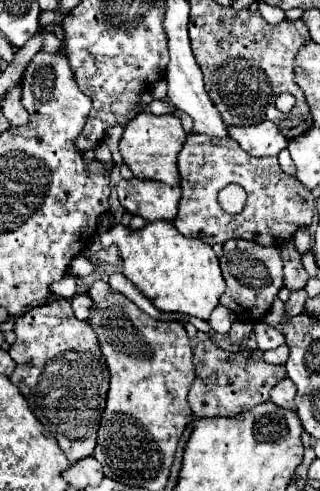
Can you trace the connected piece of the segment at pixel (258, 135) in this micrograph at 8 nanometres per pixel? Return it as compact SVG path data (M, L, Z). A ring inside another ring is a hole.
M272 121L248 127L228 127L228 135L254 157L276 157L288 145L288 139Z

